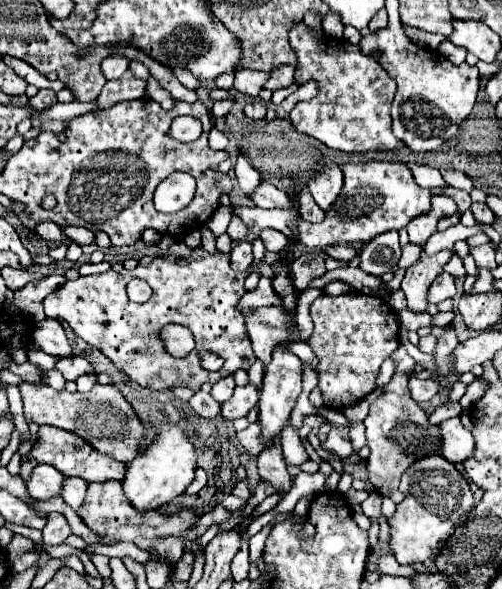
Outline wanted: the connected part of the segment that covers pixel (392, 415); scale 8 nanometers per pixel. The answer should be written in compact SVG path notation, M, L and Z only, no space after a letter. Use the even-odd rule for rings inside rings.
M402 344L397 348L397 352L393 352L391 358L397 362L395 374L385 386L385 392L375 402L371 402L369 416L365 418L367 446L371 450L367 458L367 472L373 490L399 504L403 500L403 494L399 492L401 474L417 460L441 452L441 428L429 422L429 414L411 398L407 390L407 374L413 372L415 360L407 354Z

